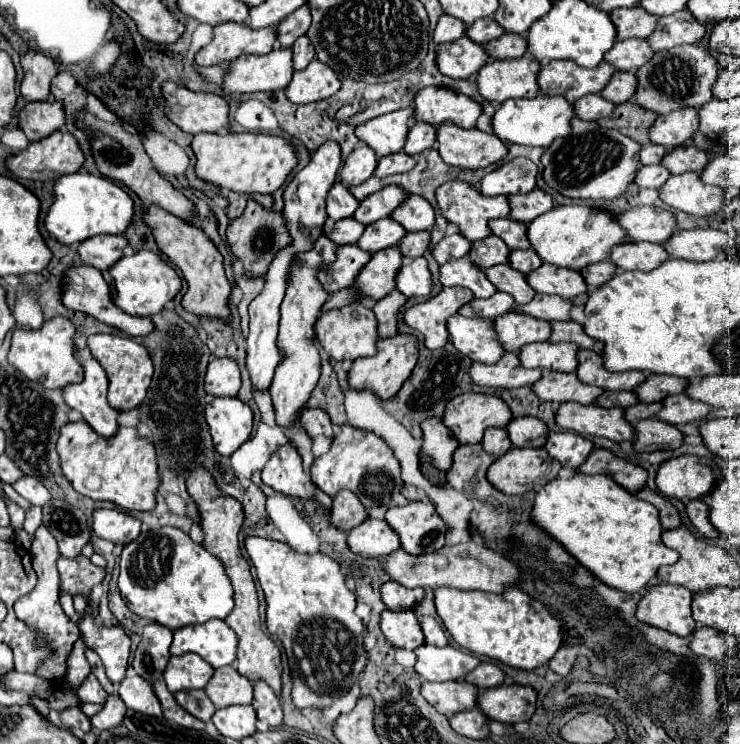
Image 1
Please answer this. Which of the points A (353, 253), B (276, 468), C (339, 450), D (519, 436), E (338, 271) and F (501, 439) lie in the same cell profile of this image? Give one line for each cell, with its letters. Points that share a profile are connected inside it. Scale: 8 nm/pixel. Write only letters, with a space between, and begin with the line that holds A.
A E
B
C
D
F

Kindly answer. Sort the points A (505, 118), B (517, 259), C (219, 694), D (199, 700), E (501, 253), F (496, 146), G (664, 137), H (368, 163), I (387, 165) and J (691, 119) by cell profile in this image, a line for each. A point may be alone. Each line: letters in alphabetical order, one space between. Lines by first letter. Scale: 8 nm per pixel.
A
B
C
D
E
F
G J
H
I

